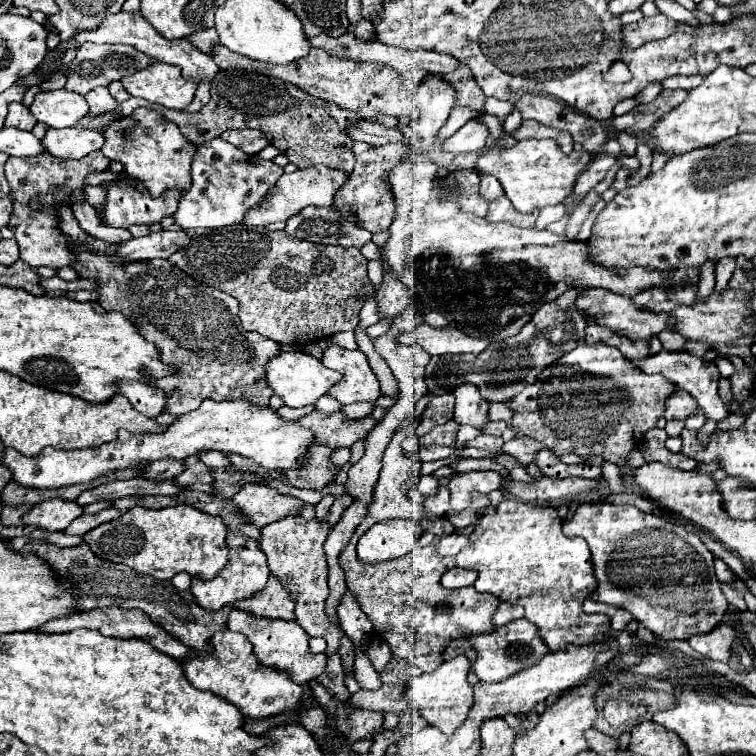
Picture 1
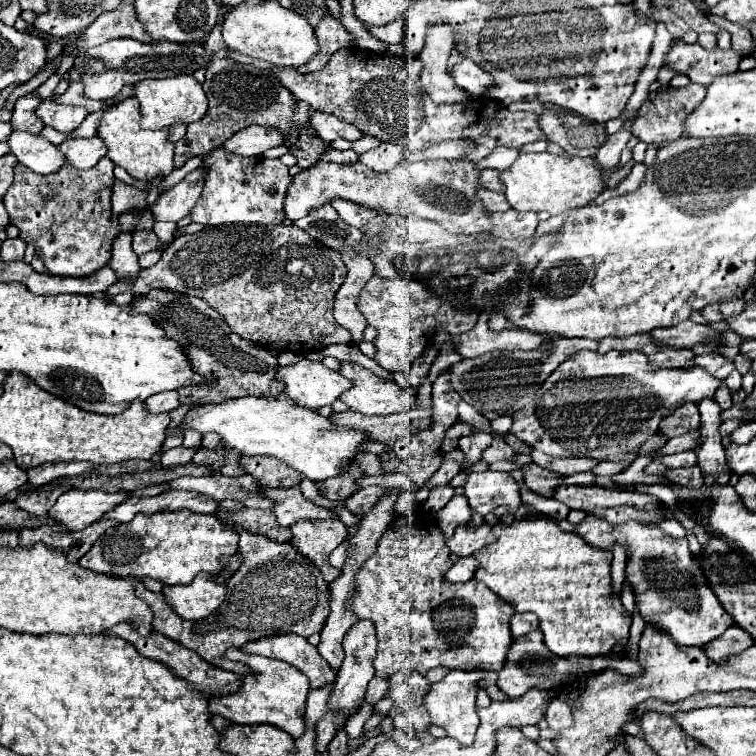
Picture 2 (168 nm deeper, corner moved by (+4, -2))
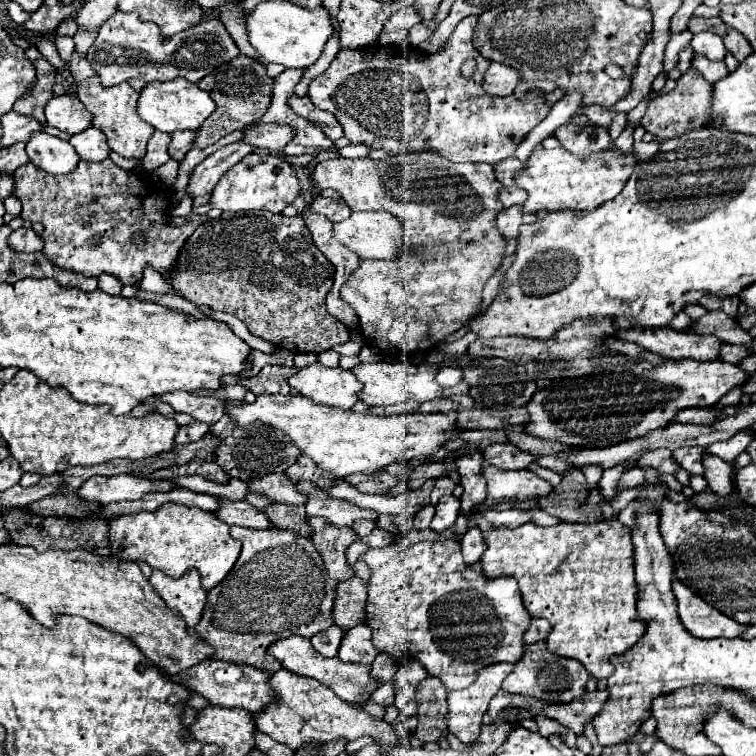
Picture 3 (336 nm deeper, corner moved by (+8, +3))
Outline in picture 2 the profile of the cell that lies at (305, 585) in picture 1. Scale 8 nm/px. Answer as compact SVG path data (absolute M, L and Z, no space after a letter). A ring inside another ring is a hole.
M303 519L299 523L293 523L289 529L293 535L289 545L293 545L301 555L305 555L309 561L313 561L313 565L319 567L319 571L327 583L331 583L333 579L337 579L341 575L341 571L333 569L327 561L329 553L347 535L347 527L339 519L325 519L325 521Z

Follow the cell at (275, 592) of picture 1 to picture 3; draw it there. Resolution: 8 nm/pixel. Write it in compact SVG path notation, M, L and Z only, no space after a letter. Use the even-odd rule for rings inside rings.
M231 526L231 536L241 540L243 550L237 558L233 570L211 590L211 600L201 616L201 632L203 640L215 648L217 660L227 660L235 664L247 664L255 668L263 668L267 672L275 672L281 664L267 654L267 648L283 638L299 634L303 638L311 638L321 630L333 626L333 606L335 606L335 590L337 582L329 578L319 552L315 550L311 538L303 538L293 530L247 530L239 526Z

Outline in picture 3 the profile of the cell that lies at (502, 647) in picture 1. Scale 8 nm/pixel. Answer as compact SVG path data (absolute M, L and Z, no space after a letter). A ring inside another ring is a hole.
M539 642L533 646L525 646L523 662L517 662L515 670L505 678L503 690L511 694L531 696L545 704L569 704L585 696L587 680L589 680L589 674L587 670L583 670L581 662L575 662L571 658L555 658L555 654L547 650L547 644Z

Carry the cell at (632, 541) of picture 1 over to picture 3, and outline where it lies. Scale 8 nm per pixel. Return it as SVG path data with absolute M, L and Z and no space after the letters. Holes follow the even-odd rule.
M673 582L673 592L679 602L679 616L683 626L697 638L735 638L747 630L745 624L721 614L697 594L693 594L683 582Z

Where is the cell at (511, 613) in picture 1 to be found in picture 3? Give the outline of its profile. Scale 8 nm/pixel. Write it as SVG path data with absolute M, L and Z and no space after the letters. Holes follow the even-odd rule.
M533 618L531 620L531 626L527 630L527 636L525 636L525 642L527 644L535 644L535 642L545 642L547 636L551 634L551 624L543 618Z

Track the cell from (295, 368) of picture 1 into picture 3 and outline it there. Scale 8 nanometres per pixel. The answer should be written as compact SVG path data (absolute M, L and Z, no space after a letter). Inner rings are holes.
M321 362L299 370L293 378L289 378L289 386L313 402L331 404L343 410L353 408L363 388L351 370L327 368Z

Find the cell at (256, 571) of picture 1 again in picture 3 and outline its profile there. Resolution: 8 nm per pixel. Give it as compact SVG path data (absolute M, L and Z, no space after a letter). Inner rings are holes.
M196 569L187 570L177 580L167 578L161 570L153 570L149 582L159 592L163 602L183 616L189 628L199 622L203 606L207 602L207 594L205 590L201 590L201 578Z

